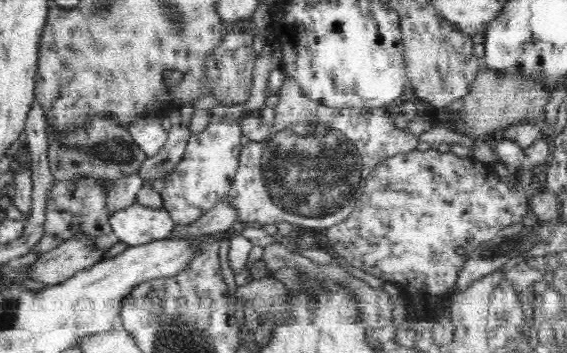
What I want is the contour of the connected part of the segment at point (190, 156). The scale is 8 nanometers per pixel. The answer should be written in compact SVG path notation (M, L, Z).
M212 118L203 131L190 136L182 161L175 166L172 174L168 174L168 182L165 182L161 192L162 206L170 213L175 225L193 223L232 193L232 182L239 167L242 148L240 136L240 121L220 118Z

